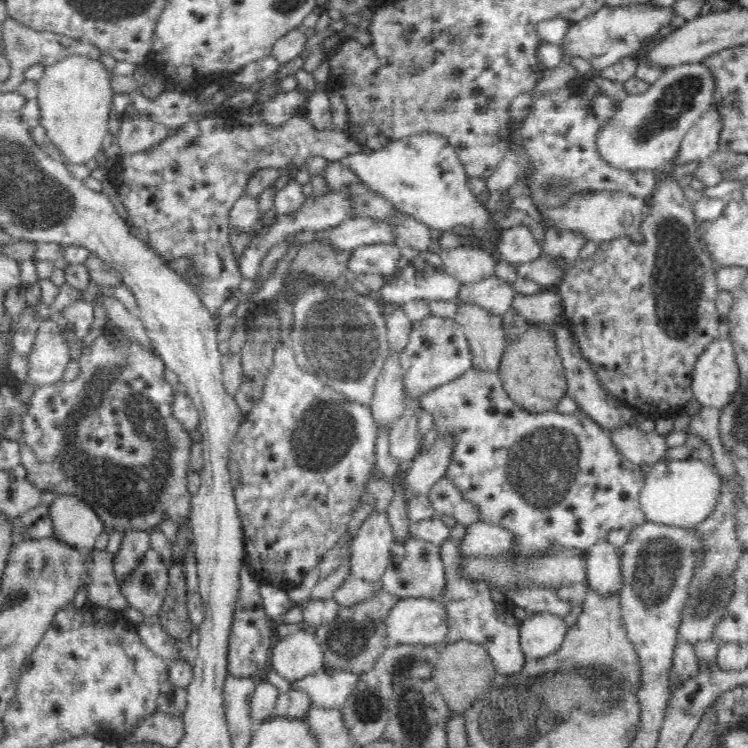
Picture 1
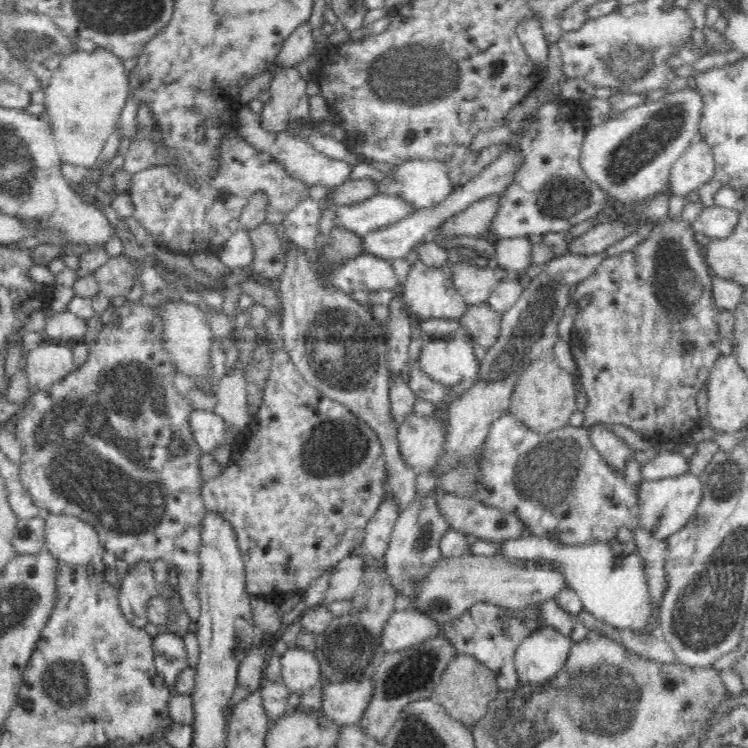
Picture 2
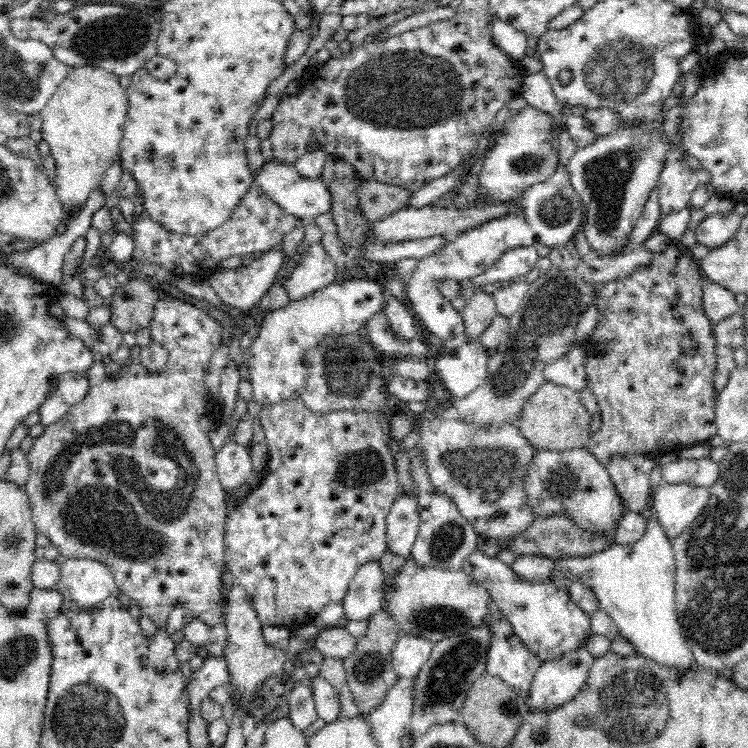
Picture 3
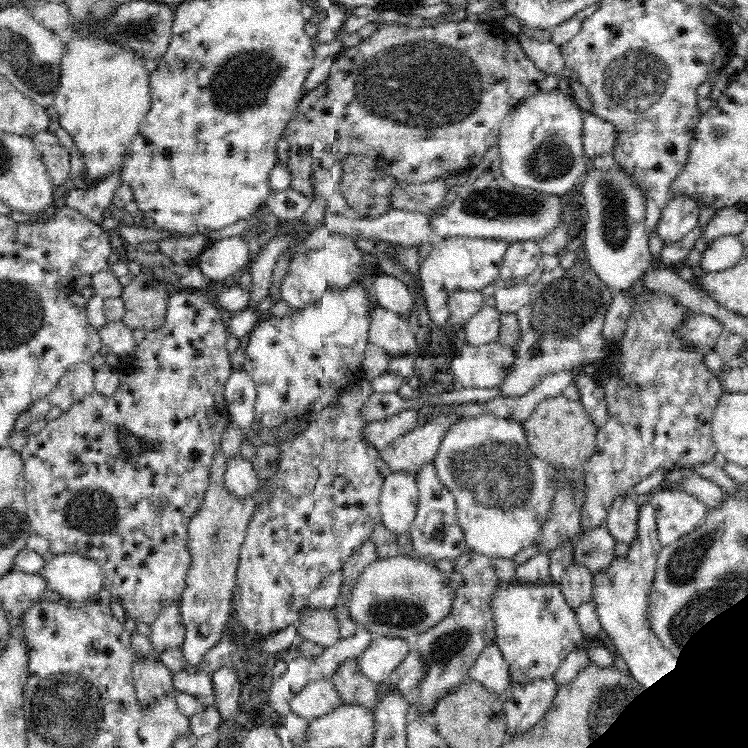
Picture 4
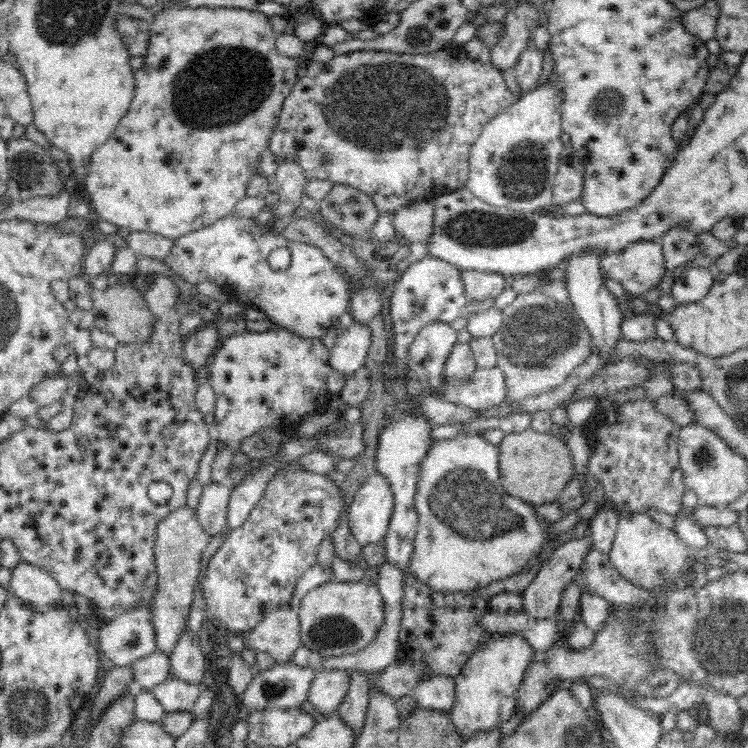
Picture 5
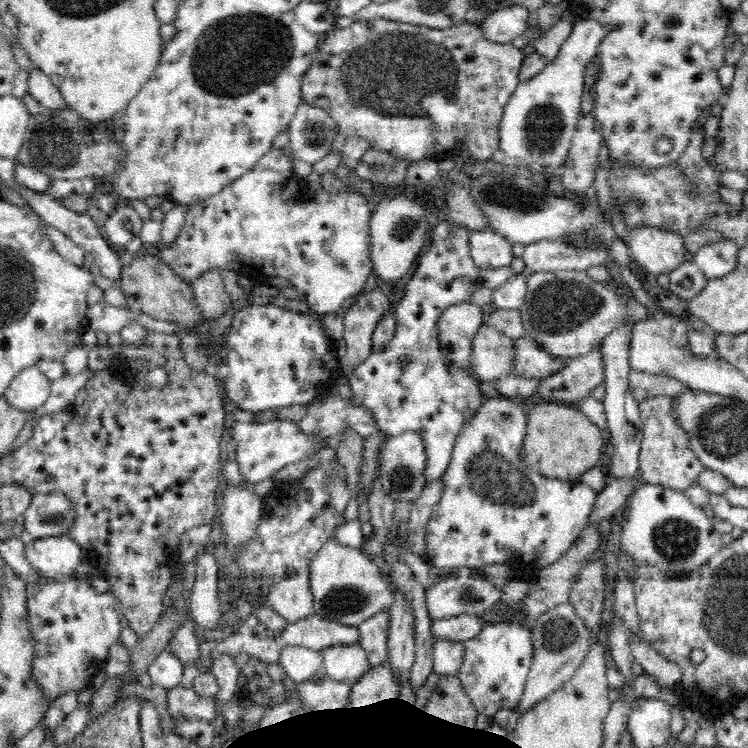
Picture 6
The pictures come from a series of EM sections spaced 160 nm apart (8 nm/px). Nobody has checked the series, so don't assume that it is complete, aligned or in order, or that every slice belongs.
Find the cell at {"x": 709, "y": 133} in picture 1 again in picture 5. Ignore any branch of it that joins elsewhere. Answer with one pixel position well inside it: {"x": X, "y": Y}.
{"x": 640, "y": 267}

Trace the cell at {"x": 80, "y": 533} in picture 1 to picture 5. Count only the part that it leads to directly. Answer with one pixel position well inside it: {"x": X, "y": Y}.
{"x": 40, "y": 591}

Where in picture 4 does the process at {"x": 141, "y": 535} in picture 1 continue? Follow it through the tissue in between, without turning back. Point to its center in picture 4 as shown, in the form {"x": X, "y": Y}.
{"x": 153, "y": 680}

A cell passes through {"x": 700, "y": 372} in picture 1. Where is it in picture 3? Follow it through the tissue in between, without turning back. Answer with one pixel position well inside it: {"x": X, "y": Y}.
{"x": 744, "y": 410}

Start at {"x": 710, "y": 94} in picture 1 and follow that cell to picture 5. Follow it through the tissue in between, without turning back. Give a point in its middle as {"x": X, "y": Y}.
{"x": 598, "y": 309}

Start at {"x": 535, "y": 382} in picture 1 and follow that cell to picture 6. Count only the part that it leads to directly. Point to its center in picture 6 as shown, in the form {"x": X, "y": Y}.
{"x": 563, "y": 443}

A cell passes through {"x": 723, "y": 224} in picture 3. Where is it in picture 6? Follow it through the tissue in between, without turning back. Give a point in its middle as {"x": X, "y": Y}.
{"x": 715, "y": 260}

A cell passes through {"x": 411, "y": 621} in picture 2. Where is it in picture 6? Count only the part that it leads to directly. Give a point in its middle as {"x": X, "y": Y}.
{"x": 347, "y": 663}

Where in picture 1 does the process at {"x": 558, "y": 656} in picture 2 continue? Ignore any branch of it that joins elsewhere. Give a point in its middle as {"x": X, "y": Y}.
{"x": 542, "y": 635}

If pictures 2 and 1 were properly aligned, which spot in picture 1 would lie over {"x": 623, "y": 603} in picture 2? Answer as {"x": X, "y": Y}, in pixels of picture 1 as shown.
{"x": 623, "y": 603}

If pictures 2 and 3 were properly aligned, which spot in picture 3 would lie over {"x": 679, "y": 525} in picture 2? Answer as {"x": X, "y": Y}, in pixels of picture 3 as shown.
{"x": 690, "y": 517}

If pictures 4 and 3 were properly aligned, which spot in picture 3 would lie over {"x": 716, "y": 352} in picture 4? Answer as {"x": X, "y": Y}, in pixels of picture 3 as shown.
{"x": 718, "y": 348}

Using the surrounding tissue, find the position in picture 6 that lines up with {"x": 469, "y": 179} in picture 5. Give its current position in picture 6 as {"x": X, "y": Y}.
{"x": 484, "y": 136}

